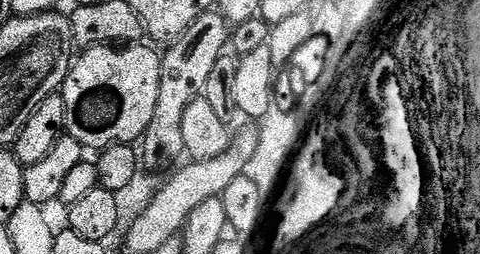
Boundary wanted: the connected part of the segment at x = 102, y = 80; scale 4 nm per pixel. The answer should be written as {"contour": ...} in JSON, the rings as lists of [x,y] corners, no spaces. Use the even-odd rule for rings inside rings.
{"contour":[[[102,45],[100,47],[90,47],[80,52],[81,56],[76,56],[75,62],[70,66],[69,76],[65,82],[61,84],[60,94],[63,97],[63,113],[65,114],[65,130],[64,134],[75,137],[75,141],[81,143],[82,148],[97,147],[96,149],[104,149],[113,143],[136,144],[141,136],[145,134],[147,125],[151,125],[151,116],[155,114],[155,101],[159,97],[159,73],[161,72],[161,55],[153,52],[149,47],[141,47],[142,45],[125,45],[118,49],[113,45]]]}

